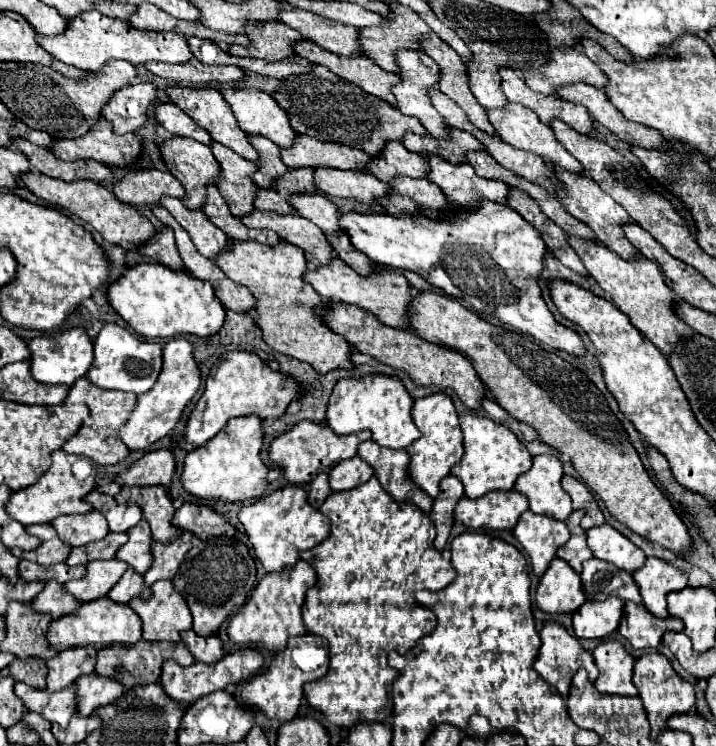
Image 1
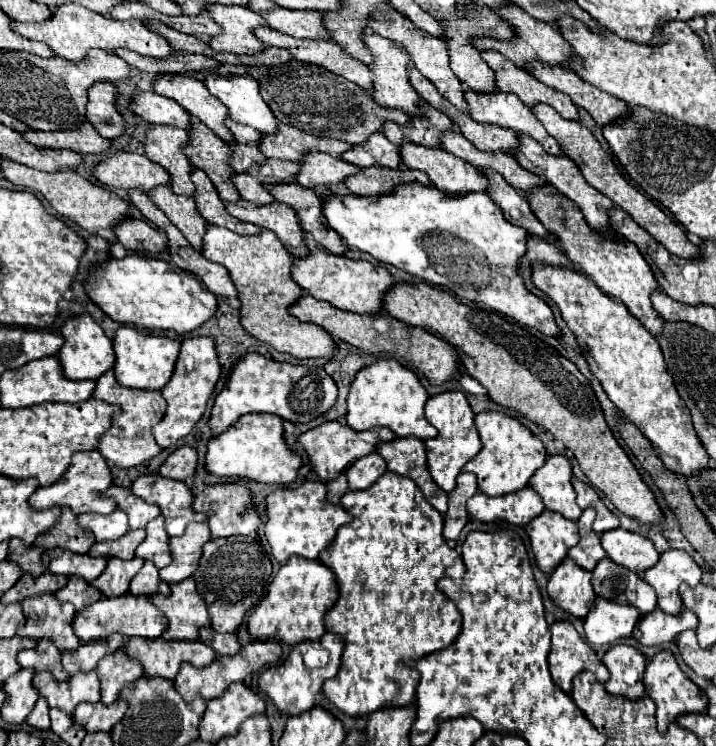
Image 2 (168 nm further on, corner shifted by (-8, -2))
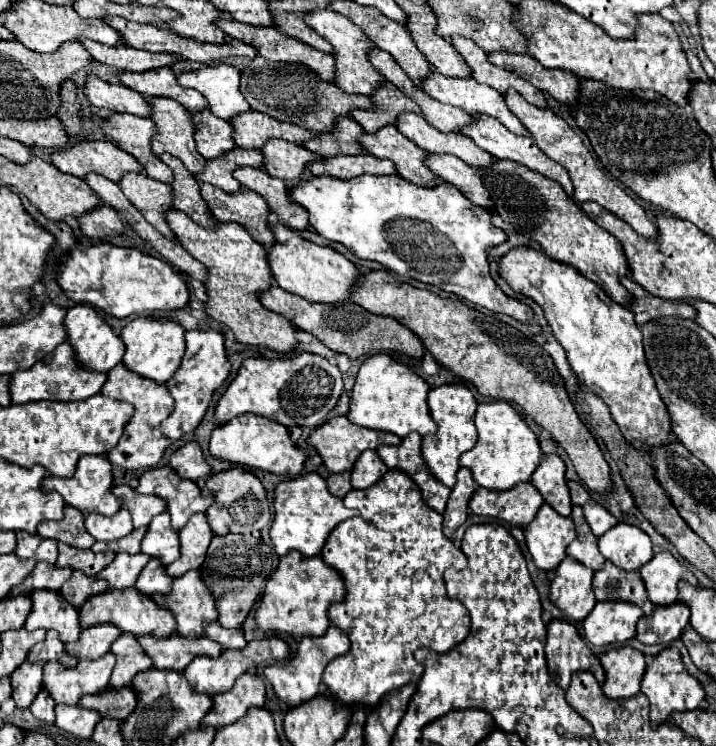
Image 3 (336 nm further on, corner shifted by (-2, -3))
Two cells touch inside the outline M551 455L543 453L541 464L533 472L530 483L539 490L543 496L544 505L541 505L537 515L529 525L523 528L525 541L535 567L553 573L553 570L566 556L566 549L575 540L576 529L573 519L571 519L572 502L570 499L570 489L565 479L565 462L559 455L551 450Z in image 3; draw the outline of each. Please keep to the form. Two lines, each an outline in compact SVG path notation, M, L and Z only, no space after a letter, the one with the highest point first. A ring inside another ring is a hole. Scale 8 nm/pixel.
M551 450L551 455L543 453L541 464L533 472L530 483L539 490L544 503L555 509L555 512L563 517L569 517L572 513L570 489L565 479L565 462L559 455Z
M544 503L539 508L533 521L523 528L523 533L525 533L525 541L527 541L526 544L535 567L553 573L553 570L565 559L566 549L569 544L575 540L576 529L571 516L563 517L563 515L556 513L555 509L547 505L547 503Z

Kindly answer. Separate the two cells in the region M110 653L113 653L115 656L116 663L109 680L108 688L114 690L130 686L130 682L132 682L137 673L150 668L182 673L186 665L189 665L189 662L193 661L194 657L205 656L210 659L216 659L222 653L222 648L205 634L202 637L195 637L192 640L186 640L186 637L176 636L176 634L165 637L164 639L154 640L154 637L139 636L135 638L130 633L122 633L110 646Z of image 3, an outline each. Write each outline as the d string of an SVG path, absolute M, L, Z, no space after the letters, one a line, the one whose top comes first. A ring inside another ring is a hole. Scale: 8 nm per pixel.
M122 633L110 646L110 653L116 658L108 685L110 689L124 689L130 686L137 673L152 668L149 656L130 633Z
M176 634L160 640L149 636L139 636L136 639L146 656L149 656L152 668L170 672L182 673L194 657L216 659L222 653L218 643L210 640L205 634L192 640L186 640L186 637Z

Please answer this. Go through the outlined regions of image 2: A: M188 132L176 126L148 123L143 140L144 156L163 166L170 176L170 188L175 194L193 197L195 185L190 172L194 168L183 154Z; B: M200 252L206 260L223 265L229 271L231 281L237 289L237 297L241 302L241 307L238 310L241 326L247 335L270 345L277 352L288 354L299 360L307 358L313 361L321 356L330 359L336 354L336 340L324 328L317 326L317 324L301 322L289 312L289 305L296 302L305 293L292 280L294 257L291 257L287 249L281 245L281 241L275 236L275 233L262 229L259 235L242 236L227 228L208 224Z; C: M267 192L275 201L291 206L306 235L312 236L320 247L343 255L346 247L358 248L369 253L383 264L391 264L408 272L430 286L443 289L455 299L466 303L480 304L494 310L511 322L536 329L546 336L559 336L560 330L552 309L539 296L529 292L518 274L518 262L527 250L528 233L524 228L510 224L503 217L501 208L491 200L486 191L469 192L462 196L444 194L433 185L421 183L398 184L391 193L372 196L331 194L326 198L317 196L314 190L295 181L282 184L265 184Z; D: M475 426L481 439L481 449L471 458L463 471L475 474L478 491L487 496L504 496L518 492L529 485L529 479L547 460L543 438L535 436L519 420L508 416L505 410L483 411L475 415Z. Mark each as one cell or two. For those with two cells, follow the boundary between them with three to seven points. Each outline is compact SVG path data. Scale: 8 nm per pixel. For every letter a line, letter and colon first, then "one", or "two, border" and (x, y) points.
A: one
B: one
C: two, border (322, 198), (321, 213), (326, 223), (346, 246)
D: one

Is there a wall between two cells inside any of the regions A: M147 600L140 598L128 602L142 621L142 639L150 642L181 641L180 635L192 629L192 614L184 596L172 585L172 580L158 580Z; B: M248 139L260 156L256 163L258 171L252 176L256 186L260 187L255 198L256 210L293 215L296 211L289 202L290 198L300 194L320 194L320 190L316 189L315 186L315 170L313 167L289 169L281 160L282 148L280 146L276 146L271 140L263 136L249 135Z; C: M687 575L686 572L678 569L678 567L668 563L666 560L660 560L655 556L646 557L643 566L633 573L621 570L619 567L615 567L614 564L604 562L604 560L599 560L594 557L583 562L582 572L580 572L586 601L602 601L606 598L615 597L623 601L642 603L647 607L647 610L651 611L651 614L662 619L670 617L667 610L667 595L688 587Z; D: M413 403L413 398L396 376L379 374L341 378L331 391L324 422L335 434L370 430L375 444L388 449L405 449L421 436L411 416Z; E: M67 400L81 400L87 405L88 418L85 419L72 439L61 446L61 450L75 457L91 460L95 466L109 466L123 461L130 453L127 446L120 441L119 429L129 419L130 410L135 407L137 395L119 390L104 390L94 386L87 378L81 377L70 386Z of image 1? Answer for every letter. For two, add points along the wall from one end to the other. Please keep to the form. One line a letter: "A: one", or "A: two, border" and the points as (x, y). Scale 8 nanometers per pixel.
A: one
B: two, border (289, 170), (281, 174), (270, 186), (260, 189)
C: two, border (632, 573), (632, 579), (639, 590), (642, 602)
D: one
E: one

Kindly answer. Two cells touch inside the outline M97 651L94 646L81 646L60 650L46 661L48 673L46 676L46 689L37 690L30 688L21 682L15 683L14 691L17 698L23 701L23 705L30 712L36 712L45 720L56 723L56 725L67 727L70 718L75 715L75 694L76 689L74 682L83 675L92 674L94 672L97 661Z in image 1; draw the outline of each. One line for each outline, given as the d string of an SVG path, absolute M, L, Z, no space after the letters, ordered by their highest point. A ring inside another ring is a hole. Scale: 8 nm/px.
M90 645L58 651L53 658L46 661L47 691L59 692L74 684L77 678L92 674L97 661L97 651L98 649Z
M19 682L15 683L14 691L28 711L36 712L45 720L56 723L56 725L67 727L70 718L75 715L76 689L74 684L59 692L51 692L47 689L30 688Z

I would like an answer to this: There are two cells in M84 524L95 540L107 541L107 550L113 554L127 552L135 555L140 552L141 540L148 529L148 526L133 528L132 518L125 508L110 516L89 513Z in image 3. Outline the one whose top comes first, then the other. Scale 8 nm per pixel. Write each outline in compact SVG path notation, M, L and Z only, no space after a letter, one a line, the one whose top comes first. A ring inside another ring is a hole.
M125 508L110 516L89 513L85 516L84 524L88 533L97 541L113 542L126 537L134 529L130 513Z
M148 526L140 527L140 529L134 528L126 537L113 542L107 542L107 550L113 552L113 554L127 552L135 555L137 552L140 552L140 543L147 529Z

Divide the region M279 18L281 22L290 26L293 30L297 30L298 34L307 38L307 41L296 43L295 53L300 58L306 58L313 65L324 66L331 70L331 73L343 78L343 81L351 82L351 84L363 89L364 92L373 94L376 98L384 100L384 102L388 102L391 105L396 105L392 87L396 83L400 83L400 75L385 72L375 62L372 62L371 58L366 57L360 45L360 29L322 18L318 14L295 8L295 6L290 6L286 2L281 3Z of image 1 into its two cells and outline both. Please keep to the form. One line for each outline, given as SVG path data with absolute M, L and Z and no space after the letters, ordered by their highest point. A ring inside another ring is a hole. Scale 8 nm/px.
M286 2L281 3L279 18L281 22L307 38L307 41L315 42L317 46L333 54L343 57L366 56L360 45L360 29L355 26L333 22L308 10L290 6Z
M300 41L295 46L296 55L306 58L313 65L320 65L343 78L343 81L355 84L364 92L373 94L376 98L396 105L392 87L400 83L400 75L385 72L372 62L371 58L362 55L343 57L333 54L317 46L315 42Z

